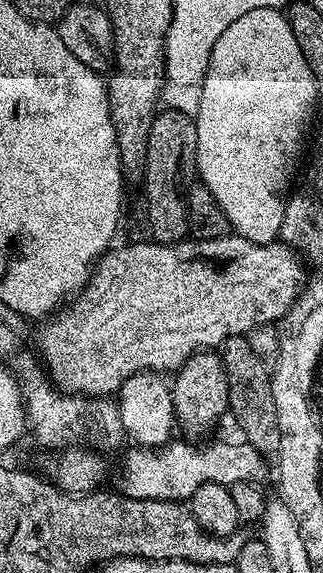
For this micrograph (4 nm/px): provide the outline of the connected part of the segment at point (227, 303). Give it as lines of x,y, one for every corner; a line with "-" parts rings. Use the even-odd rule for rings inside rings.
230,235
219,239
203,239
202,241
182,239
172,243
146,239
146,241
137,241
134,245
119,245
110,248
97,258
97,263
90,272
85,288
42,324
46,325
42,327
41,334
37,337
38,350
36,349
36,352
43,362
43,368
49,380
57,386
58,390
64,391
66,394
105,399
110,395
116,394
120,390
122,383
136,373
152,371
164,374
166,372
165,369
176,371
193,353
201,350
216,350
223,345
225,340
230,339
232,336
249,334
256,325
271,325
280,322
285,312
301,296
303,286
306,284
306,282
304,283
304,267
306,268
306,266
303,264
302,258
280,240
260,245
259,243
251,243
247,239
236,235

